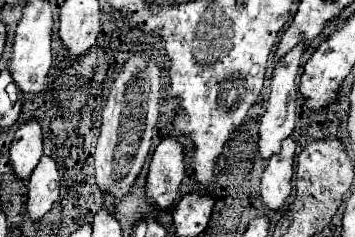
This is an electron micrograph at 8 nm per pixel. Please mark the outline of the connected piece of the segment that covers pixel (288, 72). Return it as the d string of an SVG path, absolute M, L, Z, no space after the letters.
M298 45L296 49L292 49L282 61L282 65L278 65L274 69L272 75L272 91L270 91L270 101L266 107L266 113L260 121L260 133L258 133L258 153L260 157L266 161L270 155L276 155L280 151L280 143L284 139L288 139L294 131L294 121L296 121L296 75L300 69L300 59L302 59L302 47Z

